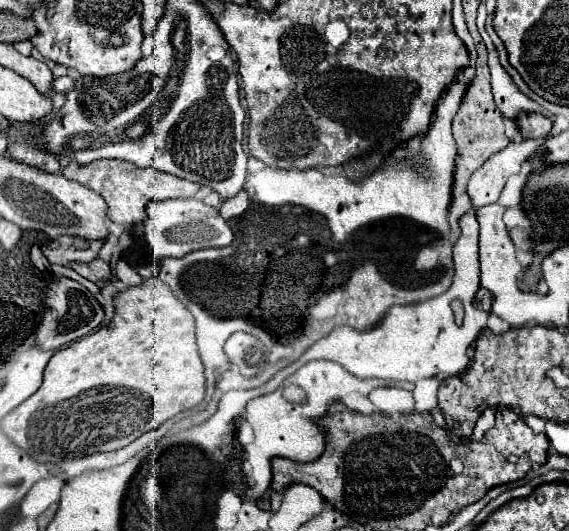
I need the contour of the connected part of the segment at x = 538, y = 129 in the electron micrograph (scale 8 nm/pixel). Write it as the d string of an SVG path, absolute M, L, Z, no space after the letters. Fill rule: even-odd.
M519 112L515 124L523 138L545 138L553 128L553 122L537 112Z

